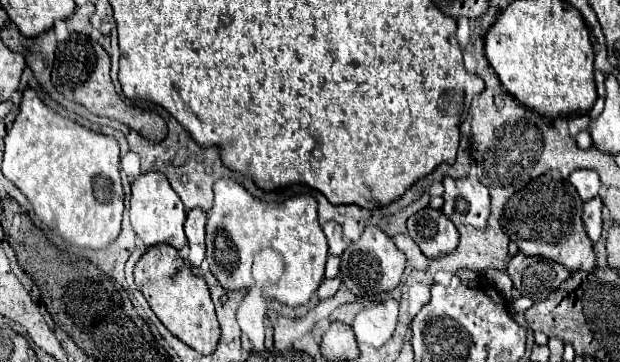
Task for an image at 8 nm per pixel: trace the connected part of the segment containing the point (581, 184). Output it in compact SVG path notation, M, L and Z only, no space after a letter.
M587 168L575 170L569 176L569 182L577 188L583 202L587 202L587 200L591 200L591 198L595 198L599 194L601 182L599 182L599 174L595 170L587 170Z

